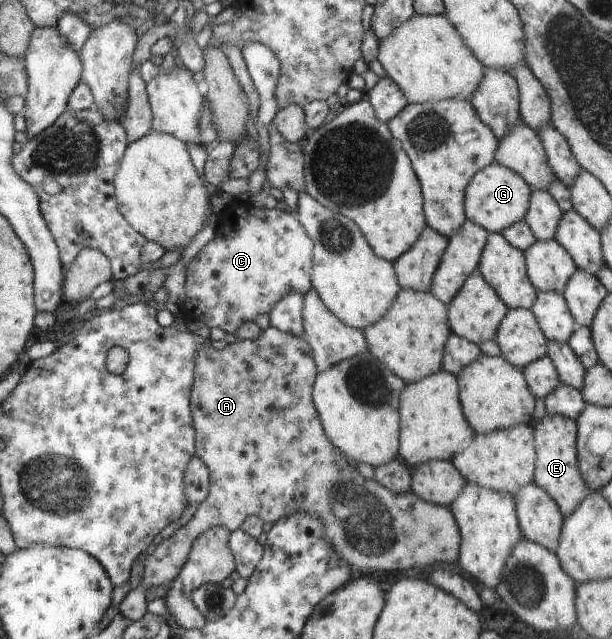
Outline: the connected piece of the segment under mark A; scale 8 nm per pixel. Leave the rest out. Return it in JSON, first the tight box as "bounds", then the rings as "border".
{"bounds":[119,325,462,622],"border":[[[270,325],[267,330],[262,330],[261,335],[256,340],[251,341],[250,339],[239,338],[236,342],[228,344],[222,350],[216,350],[213,347],[209,348],[204,341],[200,339],[196,353],[194,369],[195,379],[191,390],[190,408],[195,432],[195,456],[198,457],[209,470],[209,493],[205,500],[199,504],[197,510],[195,510],[193,518],[191,518],[185,526],[179,528],[175,535],[165,538],[159,546],[151,548],[149,555],[147,555],[144,561],[144,578],[135,589],[129,592],[119,605],[120,613],[125,616],[125,618],[129,619],[131,622],[136,622],[143,618],[148,611],[146,590],[157,586],[169,586],[169,584],[171,585],[173,583],[173,580],[179,576],[184,563],[187,562],[193,542],[200,535],[203,535],[207,530],[219,526],[228,529],[230,532],[238,530],[246,518],[251,515],[257,516],[257,518],[263,520],[263,523],[269,522],[269,524],[272,525],[275,525],[279,520],[286,518],[288,515],[293,515],[294,513],[304,513],[310,515],[312,518],[317,518],[319,522],[322,523],[326,542],[350,567],[353,578],[356,576],[367,576],[373,572],[395,572],[395,570],[402,571],[409,570],[410,568],[423,569],[426,566],[435,564],[435,562],[458,563],[462,534],[449,507],[427,503],[424,499],[415,495],[413,490],[409,490],[407,493],[395,493],[379,485],[374,478],[363,478],[356,466],[351,463],[350,459],[345,454],[341,453],[334,444],[330,442],[330,439],[327,438],[319,414],[312,402],[312,387],[314,386],[318,371],[311,350],[305,338],[301,339],[297,335],[291,334],[291,332],[278,330],[272,325]]]}

